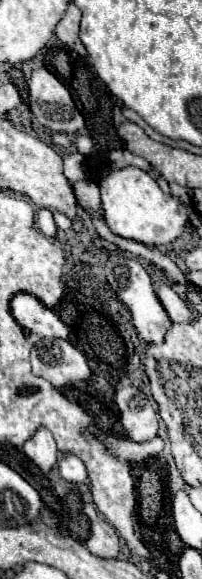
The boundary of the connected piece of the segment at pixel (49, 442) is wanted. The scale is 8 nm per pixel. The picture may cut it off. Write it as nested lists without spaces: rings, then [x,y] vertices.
[[[38,429],[36,435],[24,443],[22,451],[42,469],[44,475],[48,475],[58,463],[56,443],[46,429]]]

